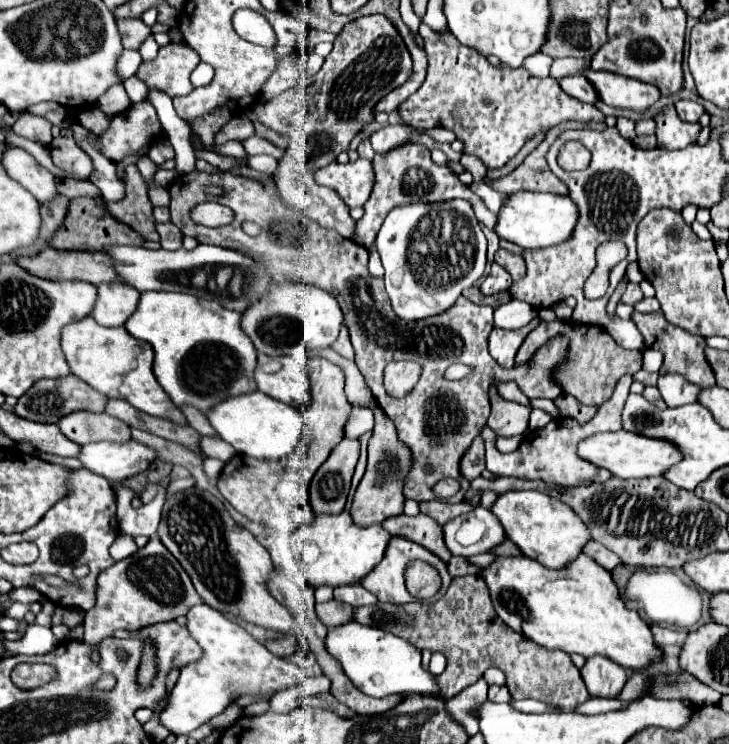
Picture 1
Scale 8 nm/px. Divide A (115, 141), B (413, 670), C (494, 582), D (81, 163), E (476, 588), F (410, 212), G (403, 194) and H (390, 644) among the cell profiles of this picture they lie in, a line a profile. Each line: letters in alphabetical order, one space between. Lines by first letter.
A
B H
C
D
E
F
G

